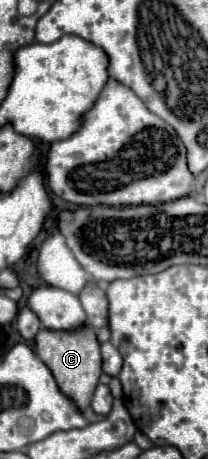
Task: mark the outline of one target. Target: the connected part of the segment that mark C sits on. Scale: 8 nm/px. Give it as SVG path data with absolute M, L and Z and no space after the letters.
M81 327L77 331L51 331L41 329L35 337L35 351L37 357L51 369L59 389L79 407L79 411L85 411L91 405L93 391L99 383L101 375L101 353L99 353L99 341L93 333L93 329Z

